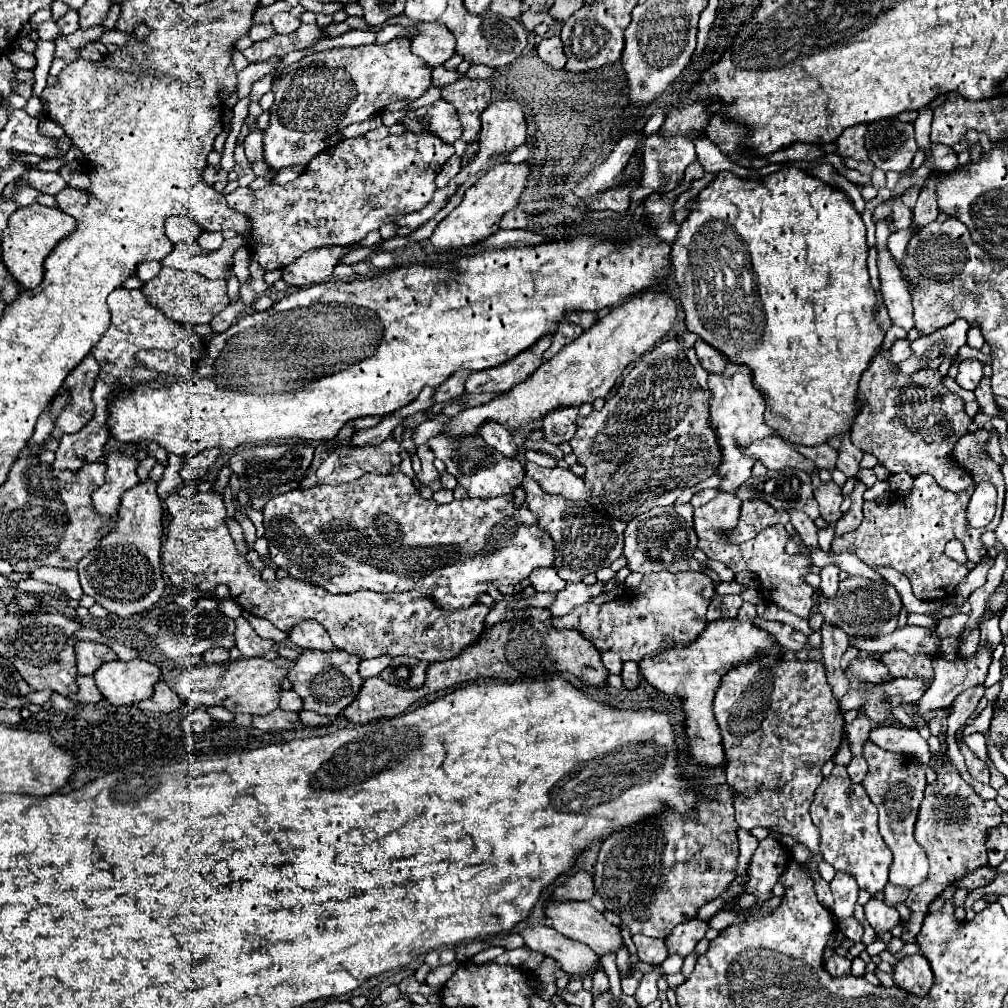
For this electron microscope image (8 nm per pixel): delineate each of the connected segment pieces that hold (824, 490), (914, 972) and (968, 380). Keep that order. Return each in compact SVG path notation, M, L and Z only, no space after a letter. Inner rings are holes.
M821 483L821 487L815 491L815 499L819 503L819 509L821 509L821 517L827 521L827 523L837 523L843 513L841 513L841 489L835 485L835 483Z
M911 955L897 961L893 967L893 981L903 991L925 997L933 985L933 971L923 955Z
M965 359L965 361L961 361L959 375L955 379L959 383L959 387L973 391L979 385L981 379L983 379L983 363L981 361L977 361L977 359Z

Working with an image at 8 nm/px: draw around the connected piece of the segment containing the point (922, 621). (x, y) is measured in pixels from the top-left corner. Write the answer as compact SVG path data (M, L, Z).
M908 613L907 624L917 625L935 631L937 624L933 617L924 614Z

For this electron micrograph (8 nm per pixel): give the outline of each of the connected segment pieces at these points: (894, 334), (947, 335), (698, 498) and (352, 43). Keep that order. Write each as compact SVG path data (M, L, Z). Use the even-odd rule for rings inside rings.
M893 325L885 335L885 338L883 340L883 345L881 346L881 349L877 352L877 355L884 354L887 352L887 350L890 350L893 343L898 339L906 339L907 337L907 331L905 331L903 328L898 327L896 325Z
M957 319L947 327L937 329L931 335L919 337L911 343L913 347L913 359L907 359L901 363L901 371L905 375L919 371L919 369L937 369L945 357L955 355L965 343L967 343L967 331L969 323L965 319Z
M705 489L705 491L701 491L701 493L697 493L697 495L693 495L693 499L691 499L691 505L693 507L701 507L701 505L705 505L705 503L709 503L713 497L717 497L717 489Z
M347 31L341 37L335 39L323 39L321 43L315 43L311 47L311 51L325 51L325 49L335 49L335 47L359 47L359 45L367 45L367 43L375 43L377 31Z

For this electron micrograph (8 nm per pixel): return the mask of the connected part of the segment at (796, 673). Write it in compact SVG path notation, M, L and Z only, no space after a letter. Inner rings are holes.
M781 649L783 657L759 657L747 665L729 671L715 693L713 711L721 729L723 749L727 757L727 785L735 795L735 819L739 827L767 827L807 845L811 853L819 851L819 833L809 817L815 789L821 785L823 765L833 759L843 739L843 715L833 699L821 661L797 661L795 651Z

